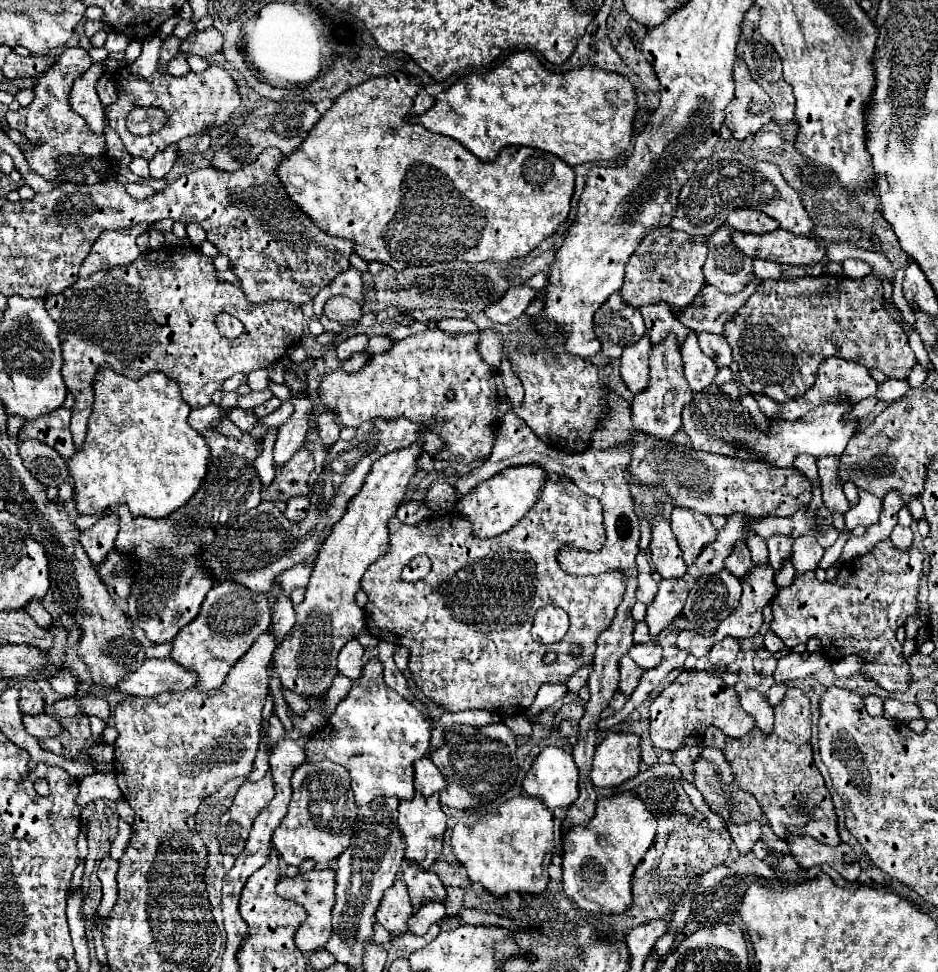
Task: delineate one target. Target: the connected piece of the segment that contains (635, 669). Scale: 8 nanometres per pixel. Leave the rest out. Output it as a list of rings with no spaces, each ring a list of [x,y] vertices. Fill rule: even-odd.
[[[628,655],[620,659],[620,689],[626,695],[630,695],[636,689],[640,675],[642,675],[642,669]]]

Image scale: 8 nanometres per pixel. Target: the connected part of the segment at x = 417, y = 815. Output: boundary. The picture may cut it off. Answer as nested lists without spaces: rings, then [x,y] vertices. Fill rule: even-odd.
[[[414,795],[410,801],[400,801],[398,807],[398,827],[406,837],[406,859],[418,861],[422,869],[428,869],[442,851],[442,835],[446,831],[446,815],[442,811],[438,795]]]

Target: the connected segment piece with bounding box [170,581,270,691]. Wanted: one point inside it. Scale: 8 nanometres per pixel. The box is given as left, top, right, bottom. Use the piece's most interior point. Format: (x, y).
(231, 617)

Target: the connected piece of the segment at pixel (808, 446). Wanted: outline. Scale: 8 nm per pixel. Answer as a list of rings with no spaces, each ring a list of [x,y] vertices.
[[[708,385],[704,391],[694,393],[692,401],[682,411],[682,429],[692,441],[692,447],[698,451],[710,451],[718,455],[736,457],[736,451],[748,451],[758,455],[770,467],[794,467],[794,459],[802,453],[822,457],[822,455],[842,455],[846,443],[850,441],[856,425],[842,421],[842,415],[848,413],[850,405],[824,403],[818,411],[812,411],[802,421],[788,419],[770,419],[768,431],[760,431],[738,399],[730,399],[716,385]]]

